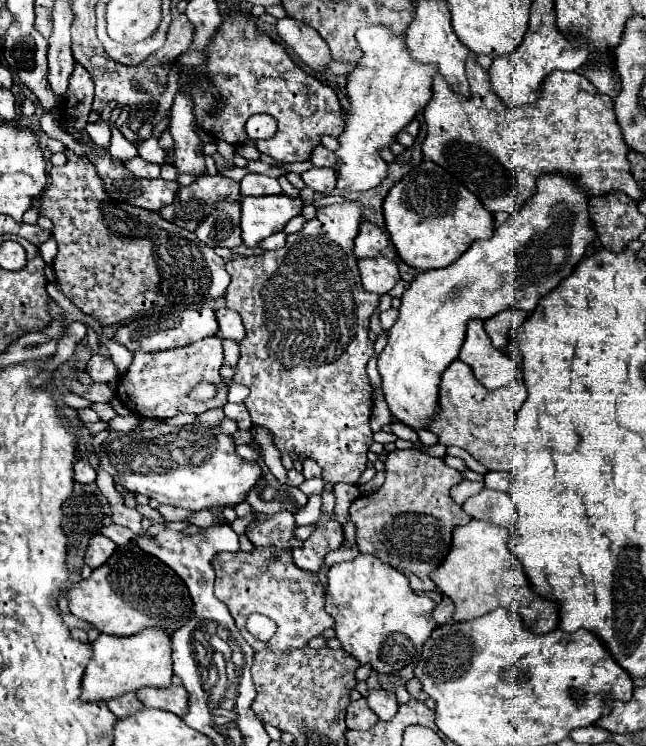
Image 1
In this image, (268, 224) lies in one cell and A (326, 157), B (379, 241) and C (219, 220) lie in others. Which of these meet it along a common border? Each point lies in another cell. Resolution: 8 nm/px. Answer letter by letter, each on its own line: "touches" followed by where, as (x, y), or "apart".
A: apart
B: apart
C: touches (238, 222)

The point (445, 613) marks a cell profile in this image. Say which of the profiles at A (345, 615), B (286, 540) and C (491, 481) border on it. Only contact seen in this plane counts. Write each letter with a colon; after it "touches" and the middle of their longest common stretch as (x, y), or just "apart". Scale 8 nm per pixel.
A: touches (433, 608)
B: apart
C: apart

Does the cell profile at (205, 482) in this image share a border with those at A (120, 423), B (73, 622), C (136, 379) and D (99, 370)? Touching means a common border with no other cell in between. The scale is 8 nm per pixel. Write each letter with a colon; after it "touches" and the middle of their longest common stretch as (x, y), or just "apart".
A: touches (123, 431)
B: apart
C: touches (209, 409)
D: apart

